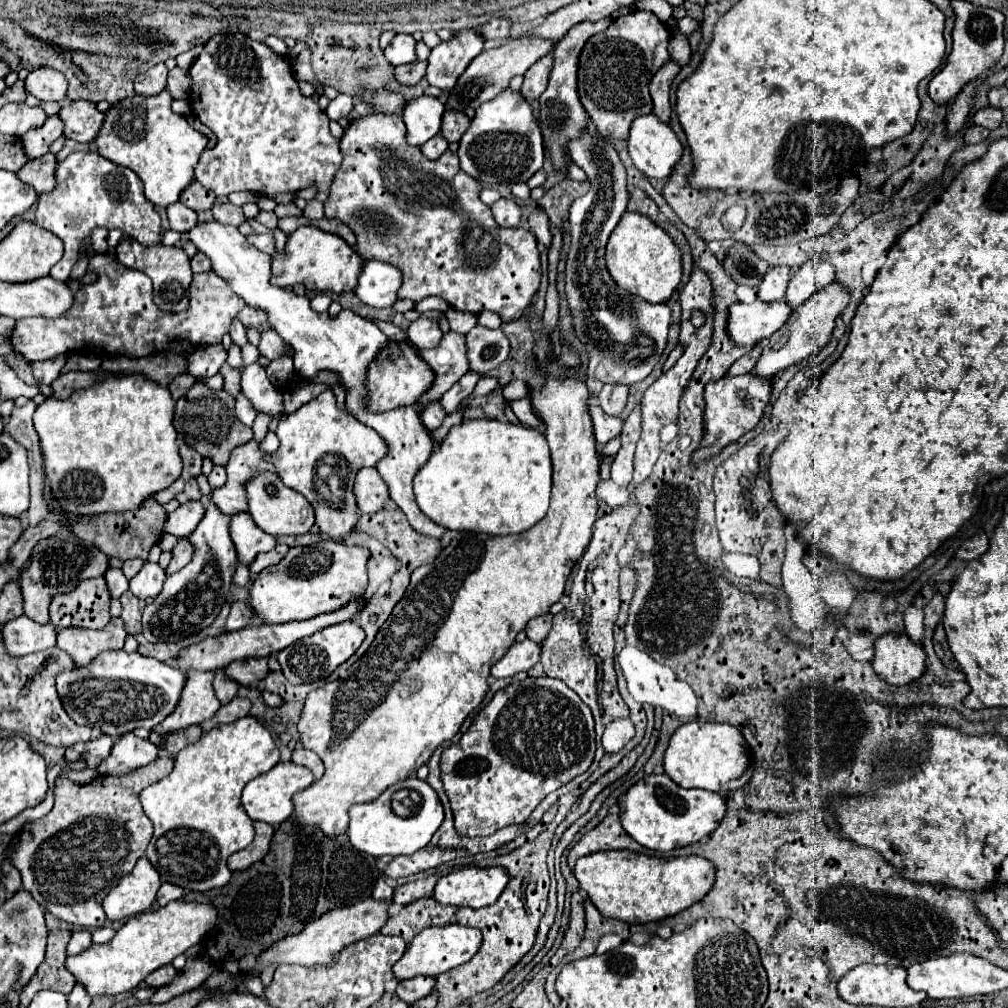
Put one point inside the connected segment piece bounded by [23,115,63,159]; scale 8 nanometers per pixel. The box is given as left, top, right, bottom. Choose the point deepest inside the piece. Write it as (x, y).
(36, 143)

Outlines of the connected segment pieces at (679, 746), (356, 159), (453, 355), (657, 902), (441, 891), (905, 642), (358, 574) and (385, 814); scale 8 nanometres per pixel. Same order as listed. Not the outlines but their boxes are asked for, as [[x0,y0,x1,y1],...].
[[665,721,751,793],[325,113,541,323],[417,331,469,407],[573,851,715,923],[433,867,509,909],[873,635,925,685],[249,541,369,623],[347,777,443,857]]

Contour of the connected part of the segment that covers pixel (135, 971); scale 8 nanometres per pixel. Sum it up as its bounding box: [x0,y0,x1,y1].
[65,899,217,997]

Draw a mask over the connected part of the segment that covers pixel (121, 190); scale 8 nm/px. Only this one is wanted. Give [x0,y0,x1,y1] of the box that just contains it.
[35,151,161,281]

